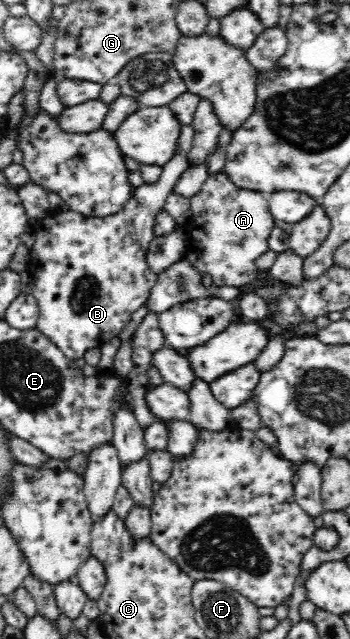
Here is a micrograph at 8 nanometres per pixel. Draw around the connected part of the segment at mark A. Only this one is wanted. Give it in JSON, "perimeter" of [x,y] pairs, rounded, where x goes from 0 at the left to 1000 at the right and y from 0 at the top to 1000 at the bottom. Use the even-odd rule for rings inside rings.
{"perimeter":[[[637,269],[594,275],[571,302],[540,311],[546,340],[517,408],[540,412],[571,432],[597,430],[611,448],[694,454],[694,448],[726,443],[746,426],[731,419],[731,405],[769,391],[766,374],[789,355],[760,307],[680,296]]]}

